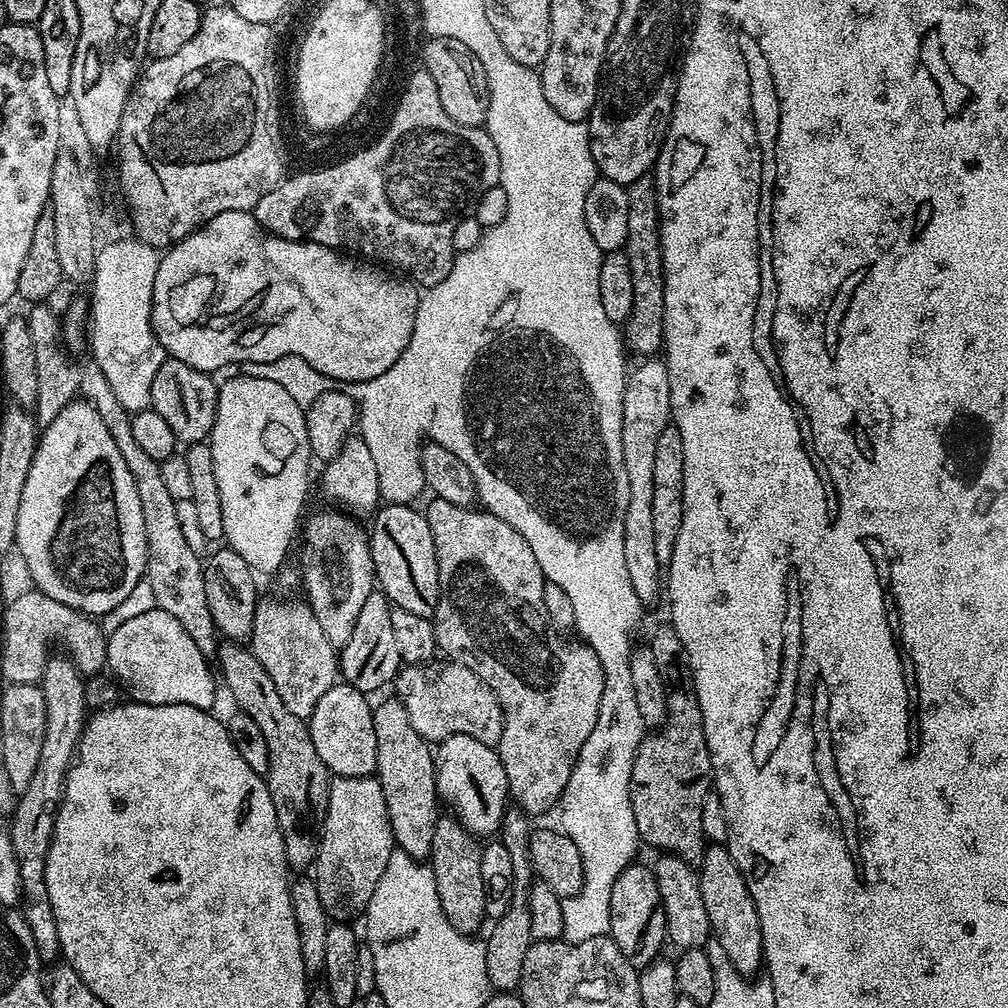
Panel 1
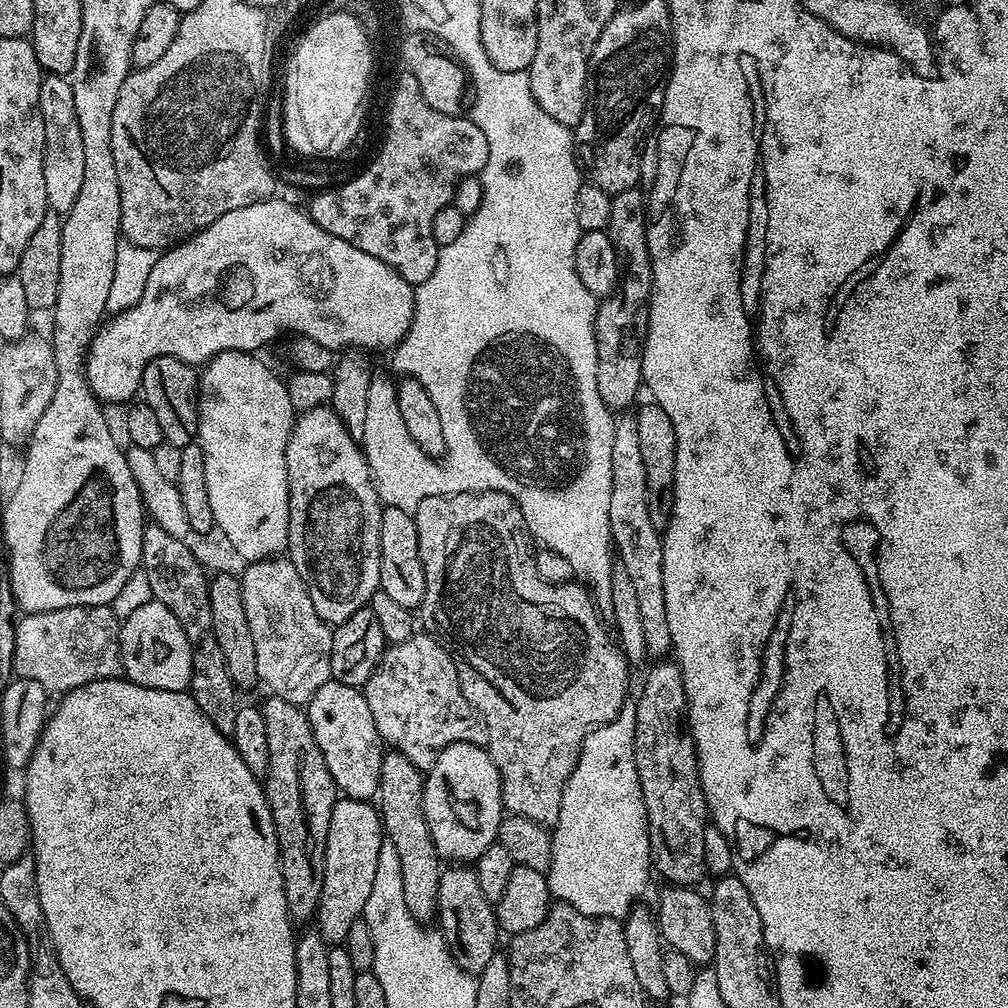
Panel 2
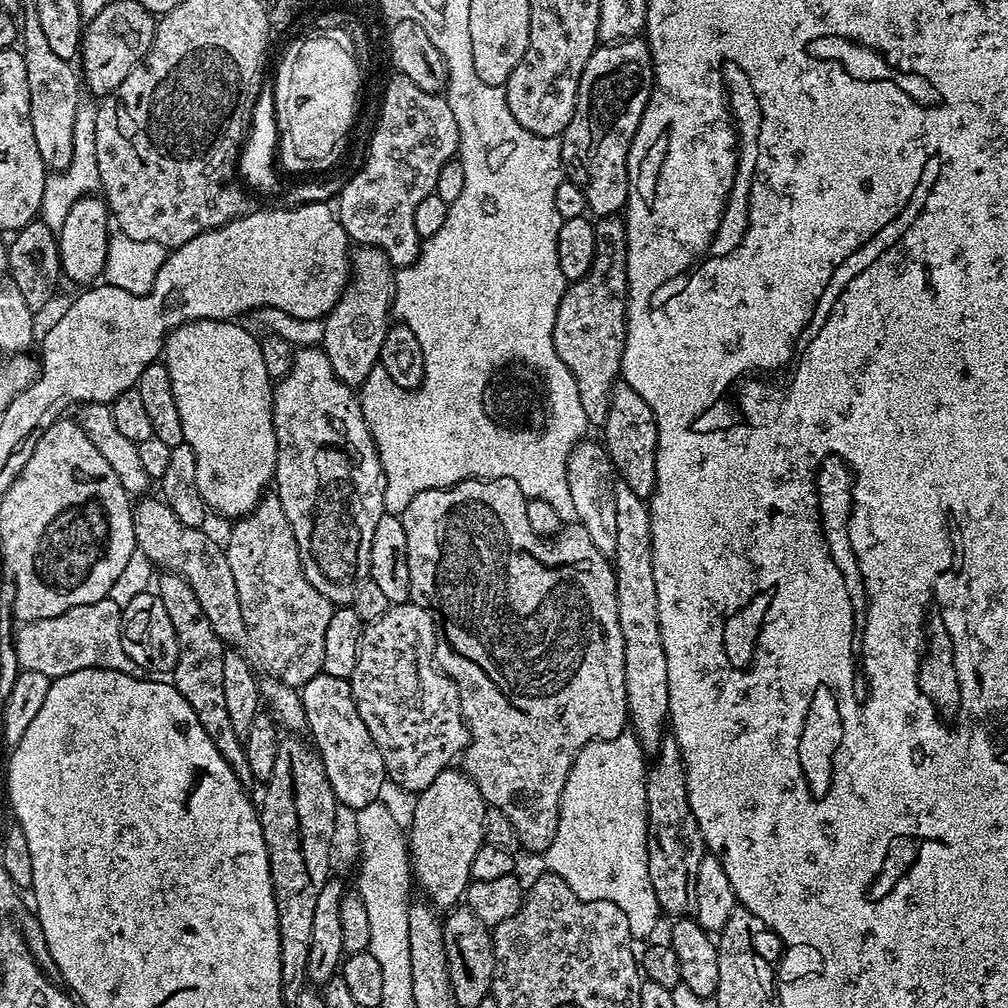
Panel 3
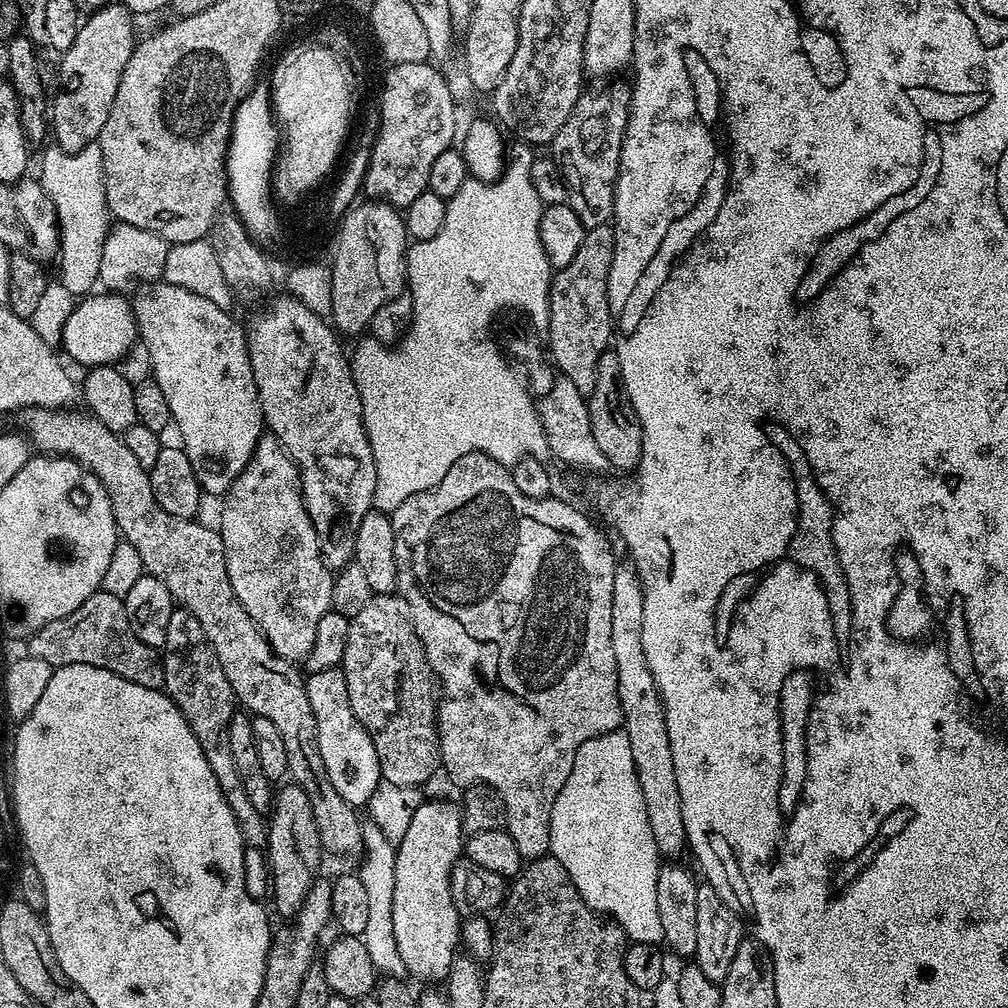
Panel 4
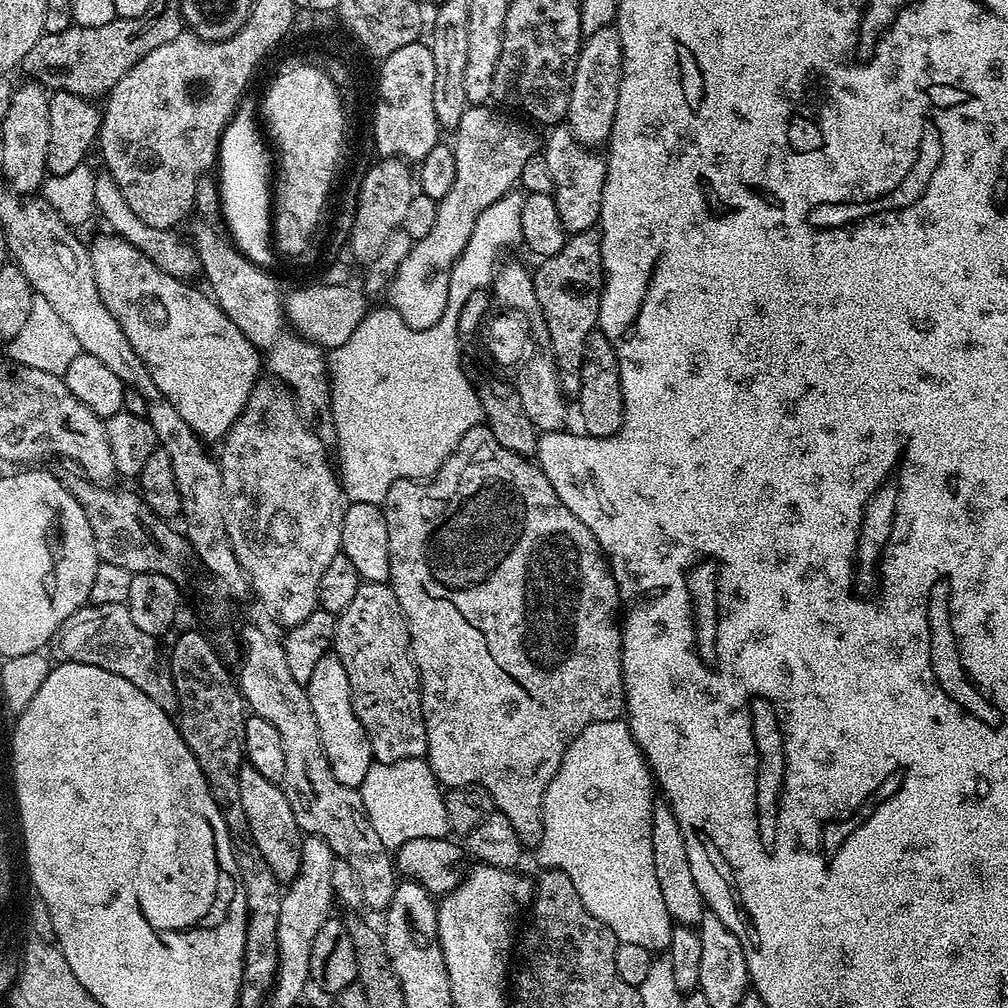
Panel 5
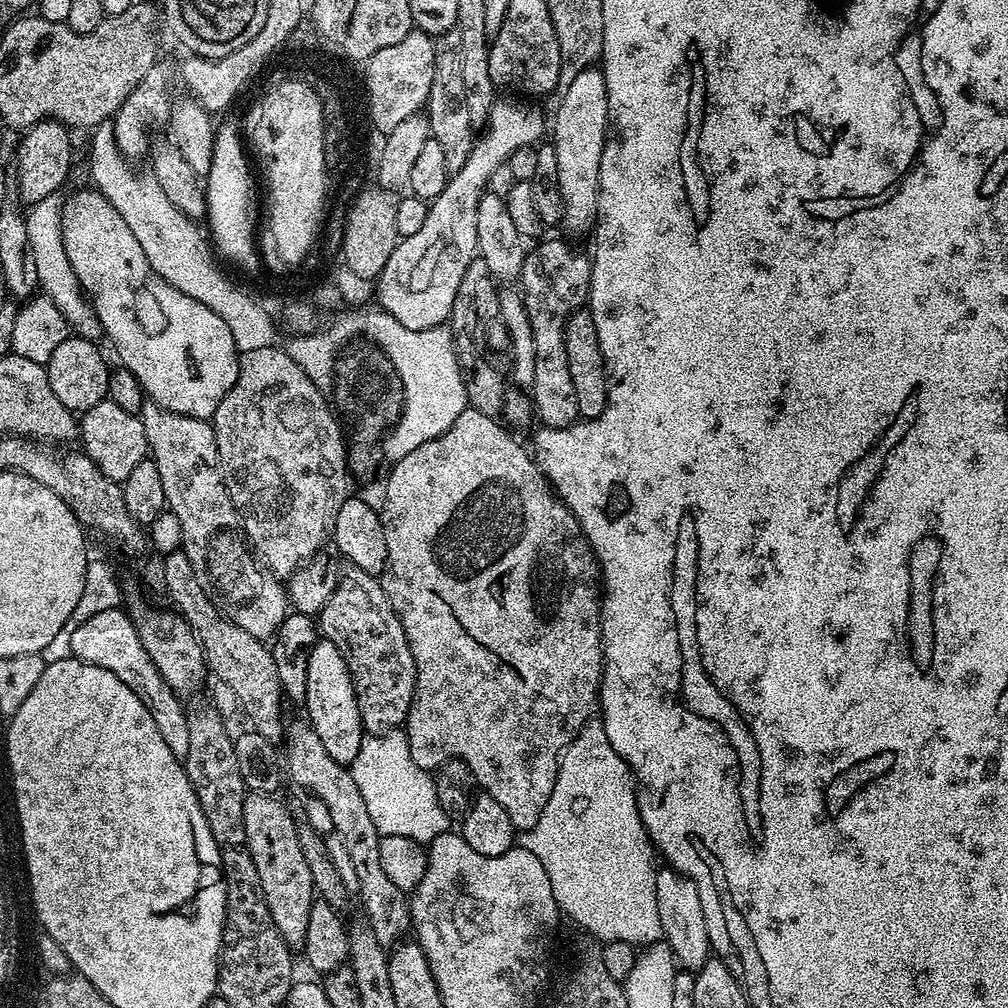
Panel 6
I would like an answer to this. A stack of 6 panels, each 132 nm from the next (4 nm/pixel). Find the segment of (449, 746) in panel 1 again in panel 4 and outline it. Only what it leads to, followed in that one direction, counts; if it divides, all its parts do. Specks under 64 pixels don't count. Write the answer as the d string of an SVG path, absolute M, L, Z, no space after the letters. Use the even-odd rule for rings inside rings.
M425 799L414 812L414 818L410 818L410 826L406 830L406 834L402 834L402 838L396 844L396 861L394 862L394 910L392 917L394 918L394 942L398 946L398 954L402 954L402 962L404 963L405 973L410 977L413 976L416 980L440 980L447 981L448 967L452 965L452 961L458 955L458 949L462 944L462 917L459 910L454 906L454 898L450 890L450 874L452 866L457 860L461 859L464 851L464 841L466 833L462 826L462 818L460 817L460 805L448 800L428 800Z

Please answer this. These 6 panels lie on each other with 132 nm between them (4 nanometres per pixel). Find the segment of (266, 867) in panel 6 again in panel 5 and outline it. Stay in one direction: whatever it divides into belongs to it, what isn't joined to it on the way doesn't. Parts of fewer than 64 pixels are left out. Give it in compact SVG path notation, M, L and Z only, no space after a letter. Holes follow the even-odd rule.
M245 762L238 770L238 791L242 793L242 810L246 810L247 835L252 844L262 850L262 858L266 858L266 866L270 866L274 878L291 882L298 874L298 866L302 866L302 833L283 787Z

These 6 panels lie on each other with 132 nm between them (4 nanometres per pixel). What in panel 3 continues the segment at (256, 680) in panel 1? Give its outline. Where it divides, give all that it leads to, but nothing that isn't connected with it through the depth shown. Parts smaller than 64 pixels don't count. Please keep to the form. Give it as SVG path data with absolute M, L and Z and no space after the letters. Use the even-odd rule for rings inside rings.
M288 734L283 737L278 746L278 759L274 762L274 774L270 774L270 778L266 782L268 788L264 792L264 801L259 801L258 811L260 813L260 825L264 831L264 841L266 842L266 850L270 858L270 870L272 871L272 885L274 886L274 898L278 906L278 934L280 935L280 953L282 954L282 998L285 1005L294 1006L298 1002L298 998L302 998L302 994L306 991L306 985L309 983L308 971L306 970L306 961L310 958L310 938L312 937L312 929L314 923L314 906L318 903L318 894L322 894L322 886L326 886L326 882L330 878L328 872L328 863L332 860L332 835L336 832L336 808L338 809L338 801L336 795L332 792L330 782L326 778L326 770L324 763L320 760L320 753L307 739L301 738L296 734Z

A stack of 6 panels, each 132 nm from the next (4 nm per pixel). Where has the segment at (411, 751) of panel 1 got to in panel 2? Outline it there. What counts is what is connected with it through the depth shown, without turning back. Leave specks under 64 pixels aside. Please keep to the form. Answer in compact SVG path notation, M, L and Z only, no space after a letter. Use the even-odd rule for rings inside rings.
M385 751L380 771L380 785L376 791L380 821L384 823L384 835L387 840L394 842L394 850L398 850L398 862L402 866L402 898L406 898L406 906L414 919L421 922L432 922L437 919L438 882L442 871L440 855L436 853L434 842L430 838L430 830L426 826L424 813L424 777L425 773L410 762L400 752Z

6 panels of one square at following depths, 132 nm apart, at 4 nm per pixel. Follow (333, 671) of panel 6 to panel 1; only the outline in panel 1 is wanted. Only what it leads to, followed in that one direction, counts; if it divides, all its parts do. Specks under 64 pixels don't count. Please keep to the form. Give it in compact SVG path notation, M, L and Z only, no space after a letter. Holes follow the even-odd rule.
M338 682L322 698L318 698L318 706L314 706L306 723L310 730L310 738L314 742L314 750L318 750L318 758L322 758L333 777L371 776L376 770L376 743L374 742L373 705L368 704L369 697L351 688L349 684Z

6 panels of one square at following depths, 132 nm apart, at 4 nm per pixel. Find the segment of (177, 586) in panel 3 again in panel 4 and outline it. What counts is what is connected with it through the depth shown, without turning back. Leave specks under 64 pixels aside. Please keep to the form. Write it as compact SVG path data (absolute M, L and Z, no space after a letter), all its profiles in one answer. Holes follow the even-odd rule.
M182 606L173 607L170 614L162 647L162 659L163 691L167 692L178 706L190 730L194 730L194 738L198 738L198 746L202 746L202 754L206 754L206 762L210 762L210 770L214 770L214 778L218 778L218 786L230 810L234 810L234 818L240 823L240 833L249 845L263 845L266 840L265 817L258 810L254 810L254 802L250 802L250 794L246 794L246 786L242 786L238 766L234 766L234 754L230 754L228 731L230 718L238 711L236 695L230 682L226 682L222 662L218 662L206 634L202 634L202 622L198 622L198 618L194 618L194 614L190 614L190 610Z

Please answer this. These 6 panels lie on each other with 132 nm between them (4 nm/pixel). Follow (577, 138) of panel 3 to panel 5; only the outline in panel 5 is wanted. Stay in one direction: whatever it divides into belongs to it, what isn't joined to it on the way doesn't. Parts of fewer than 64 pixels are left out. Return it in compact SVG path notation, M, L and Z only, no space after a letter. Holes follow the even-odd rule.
M556 126L552 132L543 137L542 155L546 158L546 166L550 170L552 179L552 197L558 206L558 218L562 218L562 226L568 233L585 232L591 228L596 228L600 223L600 211L602 210L602 190L604 189L604 179L608 169L605 157L600 156L599 151L593 150L587 144L579 144L574 138L574 134L567 126Z

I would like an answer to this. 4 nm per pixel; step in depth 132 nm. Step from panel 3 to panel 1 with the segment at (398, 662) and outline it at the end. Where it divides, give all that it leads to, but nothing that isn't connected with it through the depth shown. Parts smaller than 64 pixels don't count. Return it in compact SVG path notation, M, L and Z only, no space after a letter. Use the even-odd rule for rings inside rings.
M459 662L448 664L409 664L401 667L395 681L395 695L406 706L406 714L410 714L410 726L418 730L423 740L439 742L454 734L466 734L470 738L478 738L478 742L499 745L502 738L504 715L498 698L474 674L474 670Z

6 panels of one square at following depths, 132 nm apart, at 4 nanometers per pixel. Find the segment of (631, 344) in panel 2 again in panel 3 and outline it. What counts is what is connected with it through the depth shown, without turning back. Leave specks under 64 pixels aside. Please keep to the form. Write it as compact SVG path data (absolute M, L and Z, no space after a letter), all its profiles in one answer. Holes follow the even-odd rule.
M623 215L601 216L595 221L596 225L596 249L594 250L594 262L592 268L580 280L573 280L564 289L564 297L558 306L558 314L554 320L554 348L558 350L558 358L566 362L566 370L574 374L574 382L578 382L578 398L582 401L582 410L586 410L586 418L589 425L603 426L606 422L606 414L610 410L610 394L616 381L621 379L620 367L622 366L622 354L624 353L624 343L628 333L628 275L626 274L626 250L628 249L628 239L626 238L626 226Z

